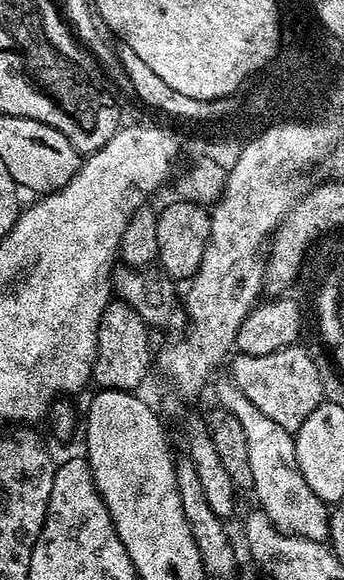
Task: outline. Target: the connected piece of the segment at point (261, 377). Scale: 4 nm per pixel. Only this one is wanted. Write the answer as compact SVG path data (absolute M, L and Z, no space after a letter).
M299 344L287 346L284 350L269 352L269 356L236 353L229 362L230 377L235 386L245 392L245 396L249 396L249 400L253 400L253 404L273 420L273 424L281 424L281 428L292 432L305 424L306 418L325 398L319 366L301 347Z

